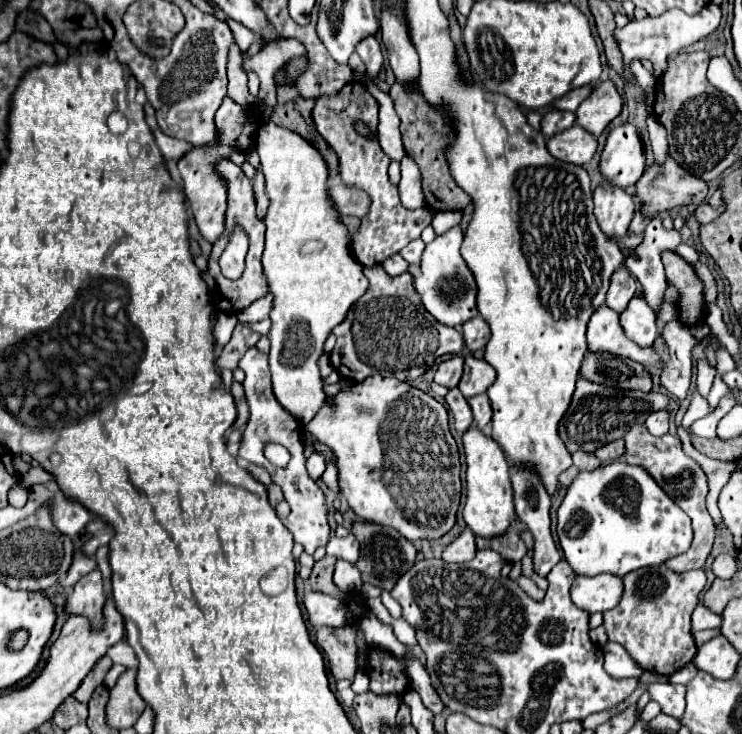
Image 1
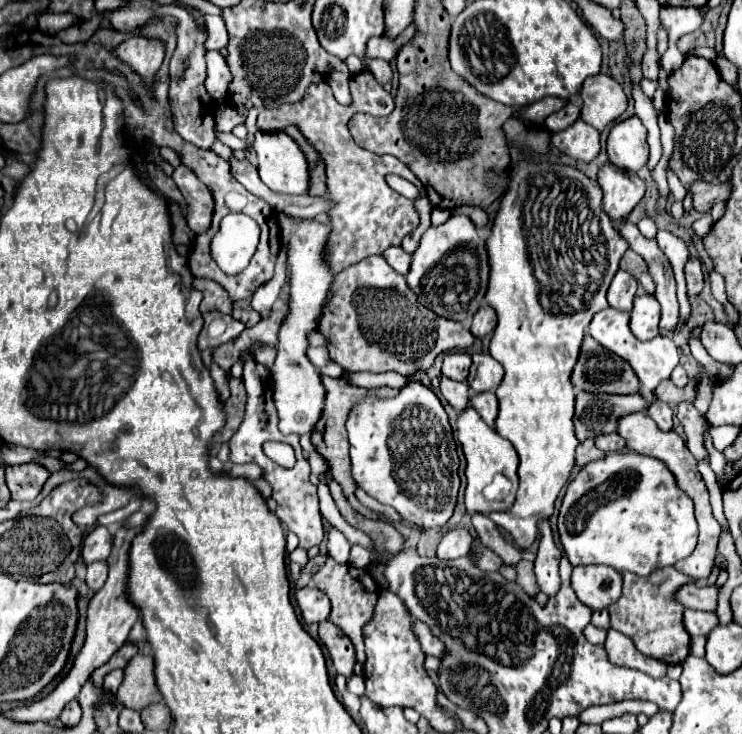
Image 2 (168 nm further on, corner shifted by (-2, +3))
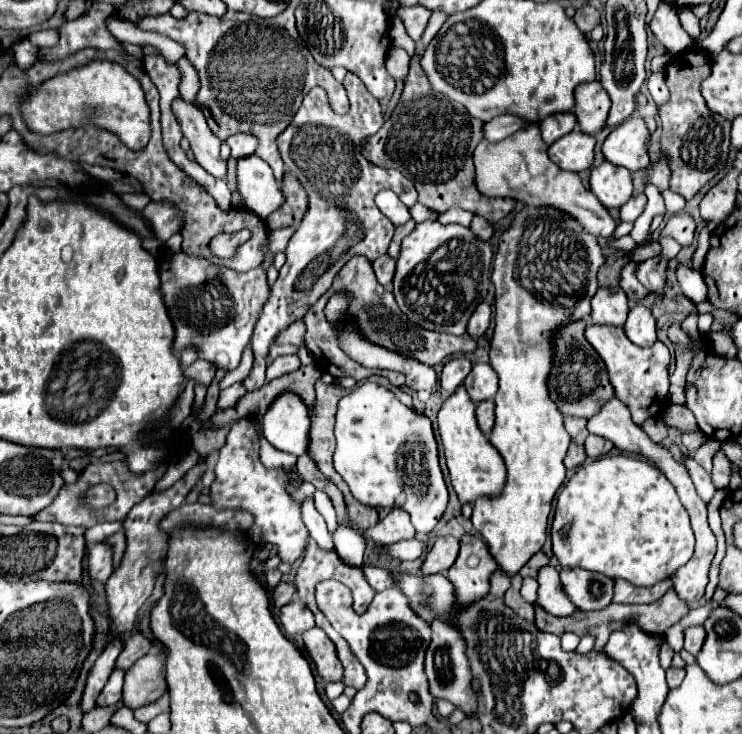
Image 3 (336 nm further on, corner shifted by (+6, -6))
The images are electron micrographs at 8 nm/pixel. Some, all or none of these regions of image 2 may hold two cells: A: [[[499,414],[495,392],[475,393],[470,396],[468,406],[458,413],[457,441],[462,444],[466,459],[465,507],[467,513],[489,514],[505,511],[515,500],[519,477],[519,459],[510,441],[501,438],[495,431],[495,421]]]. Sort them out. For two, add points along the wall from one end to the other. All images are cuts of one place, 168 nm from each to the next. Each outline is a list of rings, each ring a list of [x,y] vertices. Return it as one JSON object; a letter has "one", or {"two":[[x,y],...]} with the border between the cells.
{"A":{"two":[[470,402],[479,416],[494,429]]}}

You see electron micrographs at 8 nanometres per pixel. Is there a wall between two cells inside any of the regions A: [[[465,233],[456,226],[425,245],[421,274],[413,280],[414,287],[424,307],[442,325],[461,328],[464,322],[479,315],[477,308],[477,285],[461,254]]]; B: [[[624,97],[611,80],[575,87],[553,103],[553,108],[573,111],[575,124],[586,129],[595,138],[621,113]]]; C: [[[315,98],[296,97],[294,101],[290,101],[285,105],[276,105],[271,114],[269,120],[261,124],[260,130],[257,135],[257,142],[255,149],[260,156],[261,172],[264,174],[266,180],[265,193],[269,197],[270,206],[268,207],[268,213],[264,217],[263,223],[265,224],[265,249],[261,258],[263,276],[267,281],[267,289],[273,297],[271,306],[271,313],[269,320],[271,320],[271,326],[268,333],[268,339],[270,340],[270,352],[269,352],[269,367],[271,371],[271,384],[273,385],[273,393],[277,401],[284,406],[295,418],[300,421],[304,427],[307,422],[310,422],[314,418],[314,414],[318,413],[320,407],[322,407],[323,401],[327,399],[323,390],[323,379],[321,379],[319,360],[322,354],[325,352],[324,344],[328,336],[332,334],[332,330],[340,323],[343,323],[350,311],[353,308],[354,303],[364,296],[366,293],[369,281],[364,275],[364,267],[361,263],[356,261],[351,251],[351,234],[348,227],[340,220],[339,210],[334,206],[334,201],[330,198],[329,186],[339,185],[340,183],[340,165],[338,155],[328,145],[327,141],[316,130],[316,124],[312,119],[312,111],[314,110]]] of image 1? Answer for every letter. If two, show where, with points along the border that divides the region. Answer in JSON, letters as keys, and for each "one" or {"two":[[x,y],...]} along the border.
{"A":"one","B":{"two":[[595,84],[593,91],[577,107],[575,112]]},"C":{"two":[[269,120],[280,126],[290,128],[315,146],[327,164],[329,185]]}}

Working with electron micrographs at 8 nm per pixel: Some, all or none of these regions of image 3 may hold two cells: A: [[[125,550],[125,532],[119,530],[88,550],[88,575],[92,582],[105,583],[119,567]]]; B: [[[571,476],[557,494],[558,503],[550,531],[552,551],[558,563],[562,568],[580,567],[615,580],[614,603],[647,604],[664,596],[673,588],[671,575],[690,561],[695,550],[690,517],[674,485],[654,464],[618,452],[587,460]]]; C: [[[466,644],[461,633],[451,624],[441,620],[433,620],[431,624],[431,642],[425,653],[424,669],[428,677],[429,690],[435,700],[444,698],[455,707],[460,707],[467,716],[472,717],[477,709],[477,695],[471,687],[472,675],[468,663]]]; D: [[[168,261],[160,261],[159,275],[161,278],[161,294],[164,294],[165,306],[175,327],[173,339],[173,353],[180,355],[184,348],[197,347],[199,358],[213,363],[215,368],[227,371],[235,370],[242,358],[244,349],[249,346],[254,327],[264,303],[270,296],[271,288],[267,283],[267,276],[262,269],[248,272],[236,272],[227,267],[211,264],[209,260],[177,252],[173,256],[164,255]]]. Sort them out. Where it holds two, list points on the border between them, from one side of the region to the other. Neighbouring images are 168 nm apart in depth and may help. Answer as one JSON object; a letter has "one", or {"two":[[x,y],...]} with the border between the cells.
{"A":{"two":[[101,543],[104,542],[110,547],[111,561],[115,567]]},"B":{"two":[[670,578],[659,580],[650,586],[637,586],[624,578],[617,578],[615,580]]},"C":"one","D":"one"}

